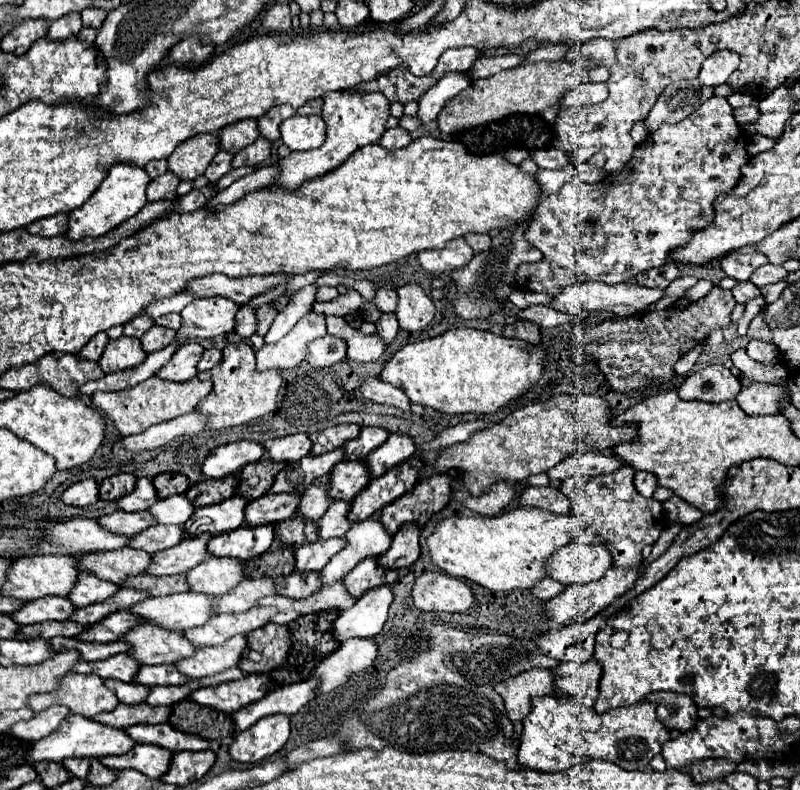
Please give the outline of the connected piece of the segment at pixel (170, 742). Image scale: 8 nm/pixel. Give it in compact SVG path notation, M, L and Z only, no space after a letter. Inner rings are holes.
M136 724L126 728L126 732L132 736L136 744L154 744L170 752L180 752L180 750L198 752L208 748L208 740L178 732L176 728L170 728L170 724Z

